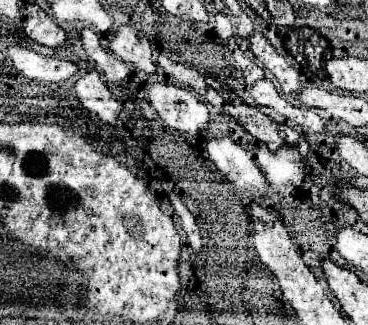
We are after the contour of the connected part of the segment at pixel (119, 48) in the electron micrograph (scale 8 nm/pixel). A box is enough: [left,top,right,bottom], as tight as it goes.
[109,25,157,75]

